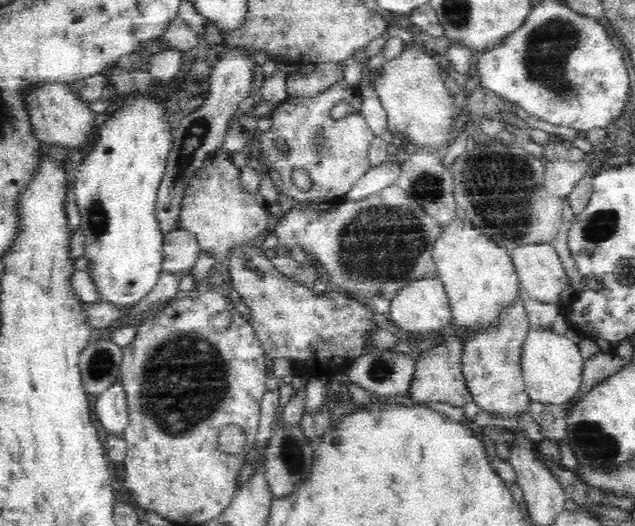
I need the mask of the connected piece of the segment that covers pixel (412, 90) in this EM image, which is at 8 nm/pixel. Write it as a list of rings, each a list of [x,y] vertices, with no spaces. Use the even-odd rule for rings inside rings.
[[[411,43],[403,46],[400,56],[382,63],[382,76],[373,76],[375,90],[379,100],[388,115],[388,130],[403,133],[402,137],[410,138],[413,146],[427,146],[436,152],[441,146],[448,145],[455,134],[451,132],[453,126],[453,96],[444,87],[443,80],[438,72],[439,64],[424,50],[422,44]]]

